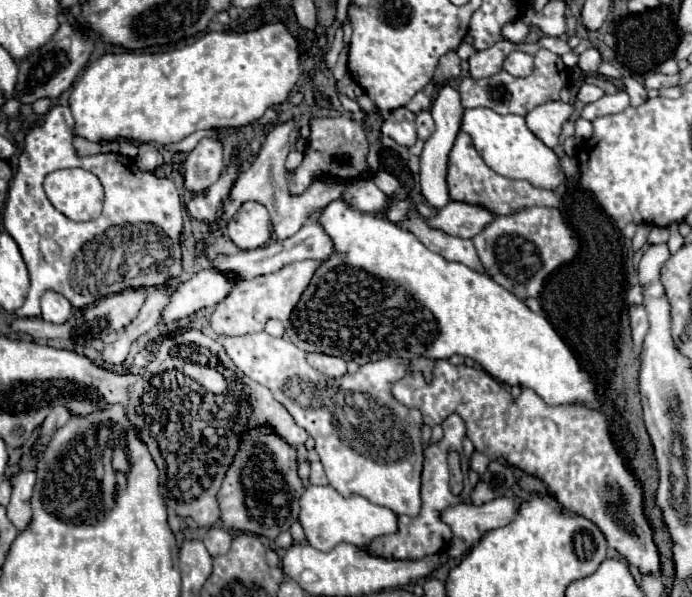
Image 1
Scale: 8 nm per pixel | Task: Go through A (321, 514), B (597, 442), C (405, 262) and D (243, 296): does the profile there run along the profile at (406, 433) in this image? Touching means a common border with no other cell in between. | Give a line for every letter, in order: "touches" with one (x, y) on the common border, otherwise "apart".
A: touches (363, 497)
B: touches (403, 403)
C: touches (381, 358)
D: touches (242, 335)

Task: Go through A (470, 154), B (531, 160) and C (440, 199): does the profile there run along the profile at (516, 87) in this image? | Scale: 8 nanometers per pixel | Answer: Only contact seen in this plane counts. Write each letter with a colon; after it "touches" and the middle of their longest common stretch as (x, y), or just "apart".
A: apart
B: touches (495, 111)
C: touches (460, 98)

